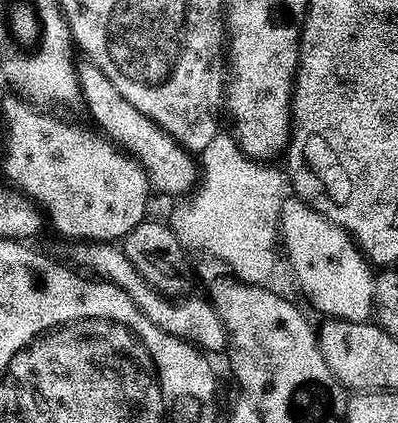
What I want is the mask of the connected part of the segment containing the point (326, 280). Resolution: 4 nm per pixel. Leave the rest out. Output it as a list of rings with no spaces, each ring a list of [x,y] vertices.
[[[288,198],[284,202],[279,222],[282,246],[287,246],[291,267],[312,305],[324,311],[324,316],[341,323],[362,325],[369,322],[371,314],[377,311],[377,279],[371,276],[372,264],[355,240],[324,217],[322,210],[314,211],[299,199]]]

